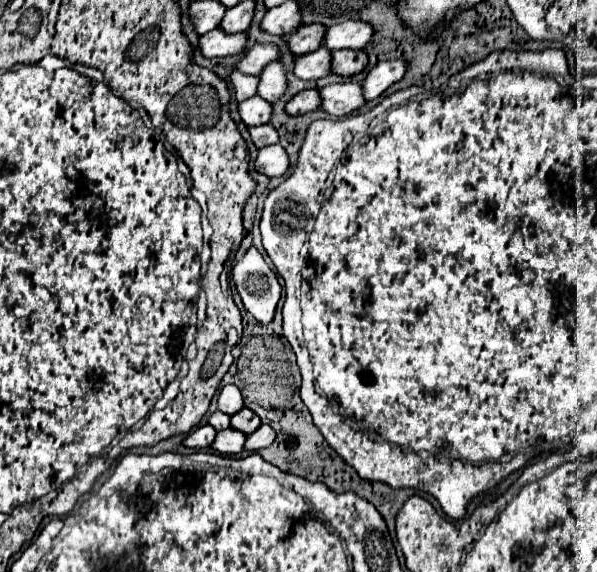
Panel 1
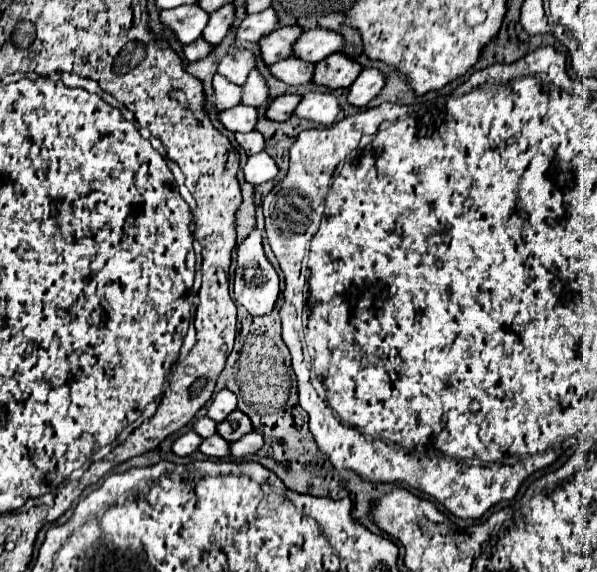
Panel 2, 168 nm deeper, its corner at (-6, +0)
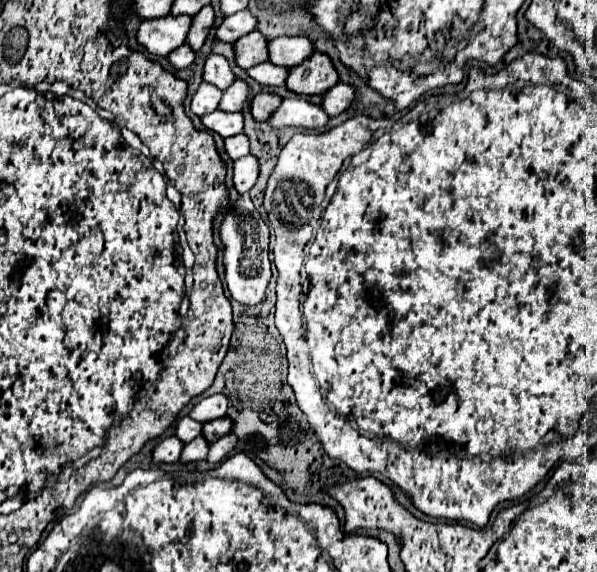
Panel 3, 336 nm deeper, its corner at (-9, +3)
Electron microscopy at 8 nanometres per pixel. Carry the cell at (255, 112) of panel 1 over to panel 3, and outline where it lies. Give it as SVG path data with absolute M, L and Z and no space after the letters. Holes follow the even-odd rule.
M213 111L201 117L201 123L207 131L213 131L221 135L223 139L233 137L243 131L243 117L241 113L225 113L225 111Z

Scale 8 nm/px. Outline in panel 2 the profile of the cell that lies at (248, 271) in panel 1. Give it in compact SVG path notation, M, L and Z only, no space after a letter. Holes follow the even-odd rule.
M254 230L240 246L238 246L238 264L234 272L234 298L238 304L242 304L252 316L266 316L274 310L276 300L280 296L278 286L278 274L274 266L268 262L264 248L262 248L262 236L258 230Z

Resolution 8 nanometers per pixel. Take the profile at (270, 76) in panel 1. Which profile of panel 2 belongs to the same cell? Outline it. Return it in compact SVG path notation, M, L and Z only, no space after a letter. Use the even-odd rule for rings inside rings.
M254 70L250 72L246 84L244 84L244 98L242 98L242 104L248 104L248 106L266 106L266 102L270 100L268 96L268 84L264 80L264 76Z

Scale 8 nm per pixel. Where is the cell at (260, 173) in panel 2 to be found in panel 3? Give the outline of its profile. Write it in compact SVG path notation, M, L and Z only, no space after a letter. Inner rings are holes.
M245 155L233 163L233 185L239 195L247 193L257 181L257 159L253 155Z

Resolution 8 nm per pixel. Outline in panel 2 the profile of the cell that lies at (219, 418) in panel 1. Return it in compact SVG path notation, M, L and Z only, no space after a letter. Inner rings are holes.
M204 416L204 418L200 418L194 424L194 432L198 432L202 438L208 438L208 436L214 436L216 434L216 426L218 426L216 420L212 420L210 416Z

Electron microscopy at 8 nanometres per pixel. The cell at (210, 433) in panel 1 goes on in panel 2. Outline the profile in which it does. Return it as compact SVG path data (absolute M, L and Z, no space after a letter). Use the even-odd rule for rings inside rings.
M186 432L182 434L174 444L172 444L172 452L178 454L178 456L188 456L192 454L194 450L198 450L198 446L202 444L202 436L198 436L196 432Z

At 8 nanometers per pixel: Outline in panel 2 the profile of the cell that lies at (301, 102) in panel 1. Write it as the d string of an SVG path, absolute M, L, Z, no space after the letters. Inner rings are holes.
M292 94L278 96L278 98L268 106L266 116L268 116L270 120L284 122L284 120L288 120L288 118L294 114L294 110L296 110L296 106L300 104L300 100L302 100L302 96L292 96Z

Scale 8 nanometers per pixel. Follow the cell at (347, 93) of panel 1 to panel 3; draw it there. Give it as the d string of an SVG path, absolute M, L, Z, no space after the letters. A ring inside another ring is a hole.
M283 99L281 105L271 113L267 123L273 129L281 127L305 127L305 129L317 129L325 127L329 121L327 113L321 109L321 105L307 103L305 99Z

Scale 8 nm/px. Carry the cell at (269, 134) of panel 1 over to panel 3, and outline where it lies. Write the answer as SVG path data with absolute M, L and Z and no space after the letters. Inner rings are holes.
M239 133L237 137L231 137L231 139L225 139L225 153L229 155L229 159L239 159L239 157L245 157L249 155L249 139Z

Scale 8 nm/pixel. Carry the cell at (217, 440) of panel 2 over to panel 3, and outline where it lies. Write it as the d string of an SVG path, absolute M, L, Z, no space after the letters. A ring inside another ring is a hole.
M195 437L193 441L185 443L179 463L191 463L191 461L203 461L205 453L209 451L209 443L203 437Z

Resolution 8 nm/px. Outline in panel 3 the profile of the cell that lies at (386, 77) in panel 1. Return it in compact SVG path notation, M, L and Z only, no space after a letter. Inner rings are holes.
M337 83L337 85L333 85L333 87L323 95L321 107L323 107L323 111L325 111L329 117L335 117L335 115L343 113L343 111L351 105L353 95L355 95L353 87L345 85L345 83Z

